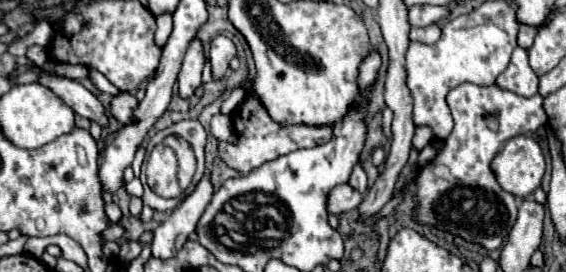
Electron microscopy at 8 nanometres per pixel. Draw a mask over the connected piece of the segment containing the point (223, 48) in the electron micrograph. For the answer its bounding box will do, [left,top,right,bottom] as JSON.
[209,35,235,81]

